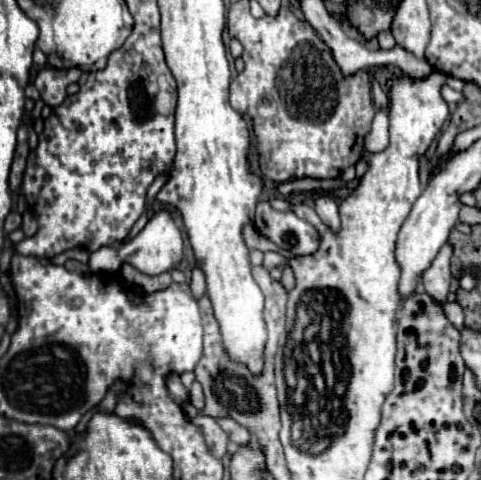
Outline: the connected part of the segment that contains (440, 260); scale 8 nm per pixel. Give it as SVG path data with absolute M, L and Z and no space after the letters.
M446 243L442 247L442 253L438 253L438 257L434 259L434 265L430 265L430 269L426 269L426 273L422 275L422 285L424 291L434 299L434 303L444 305L446 303L446 295L450 291L450 283L452 283L452 273L450 273L450 255L452 249Z

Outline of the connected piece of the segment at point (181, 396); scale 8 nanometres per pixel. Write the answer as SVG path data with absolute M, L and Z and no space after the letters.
M172 373L172 375L166 379L166 387L168 387L170 397L172 397L178 405L184 405L184 403L188 401L188 391L186 391L186 387L180 383L180 377L178 377L178 375Z

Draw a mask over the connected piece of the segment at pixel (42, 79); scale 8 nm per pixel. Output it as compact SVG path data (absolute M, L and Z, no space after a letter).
M44 67L38 71L34 85L40 91L42 101L48 107L58 107L66 99L66 87L80 79L80 69L52 69Z

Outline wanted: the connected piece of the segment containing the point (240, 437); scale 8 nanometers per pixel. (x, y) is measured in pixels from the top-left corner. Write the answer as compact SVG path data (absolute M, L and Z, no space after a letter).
M218 419L220 427L228 433L230 441L236 443L238 447L244 447L244 445L252 445L252 435L248 433L248 429L240 427L234 419Z

